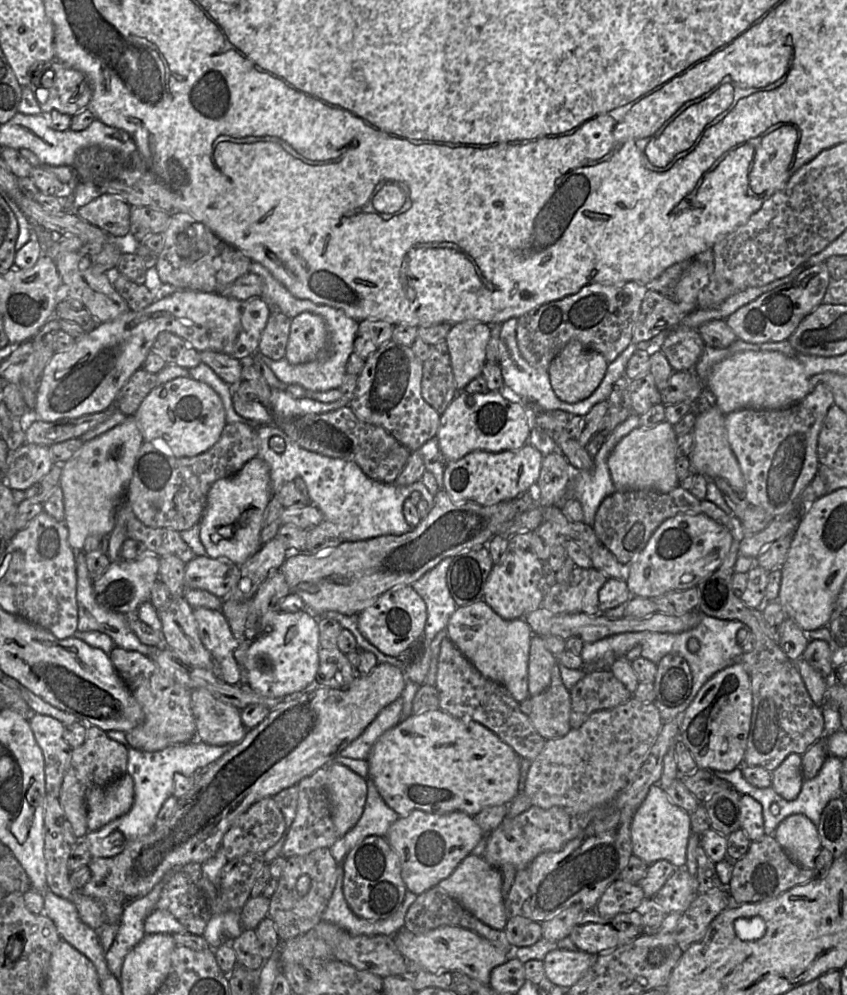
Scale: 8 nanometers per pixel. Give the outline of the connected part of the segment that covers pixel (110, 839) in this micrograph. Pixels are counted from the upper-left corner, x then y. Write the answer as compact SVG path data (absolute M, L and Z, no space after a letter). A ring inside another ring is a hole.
M116 730L107 732L109 738L122 743L128 750L127 773L134 781L134 803L124 815L109 822L96 831L89 831L82 839L93 858L110 858L121 853L126 845L149 834L165 801L173 795L177 775L199 778L207 767L229 751L232 745L212 746L200 740L174 745L163 750L146 752L133 748L126 739L126 733Z

